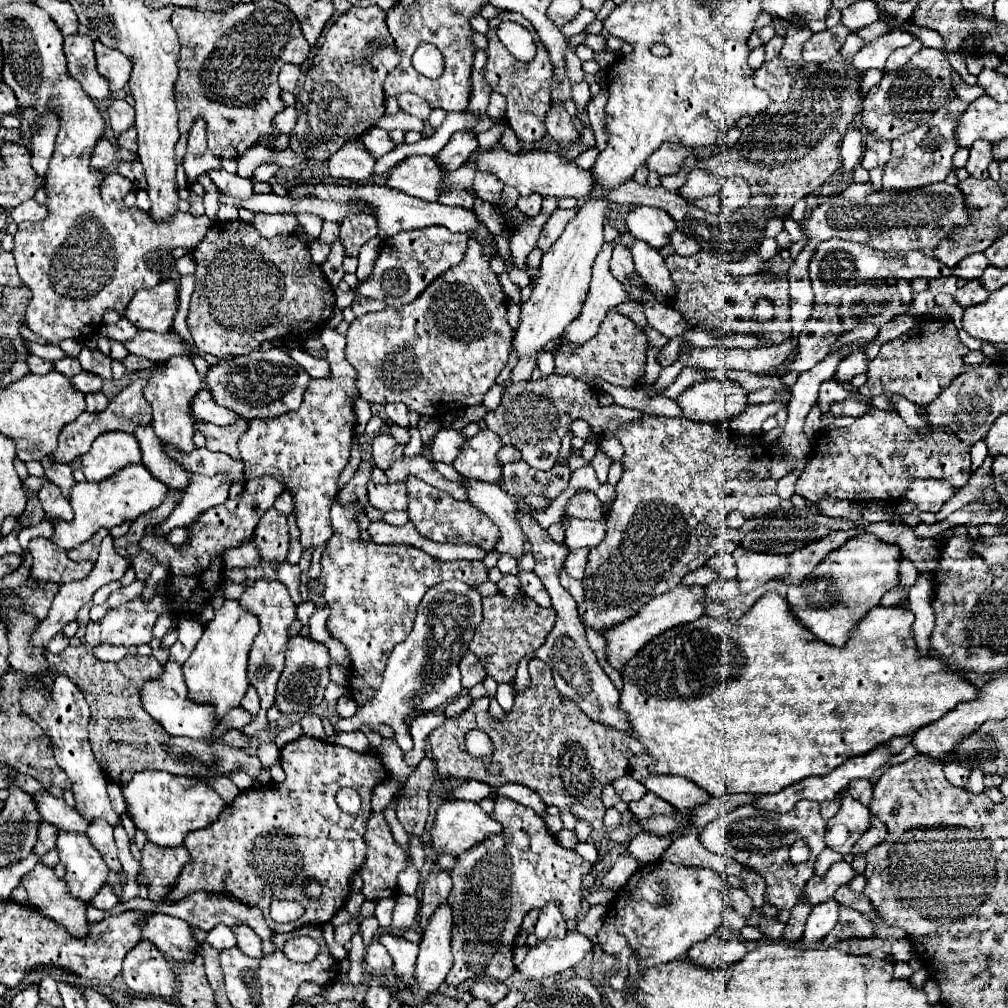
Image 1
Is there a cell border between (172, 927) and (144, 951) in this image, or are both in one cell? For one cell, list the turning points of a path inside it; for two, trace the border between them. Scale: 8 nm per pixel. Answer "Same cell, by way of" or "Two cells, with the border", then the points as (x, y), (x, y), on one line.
Two cells, with the border (142, 939), (152, 942), (168, 959)

